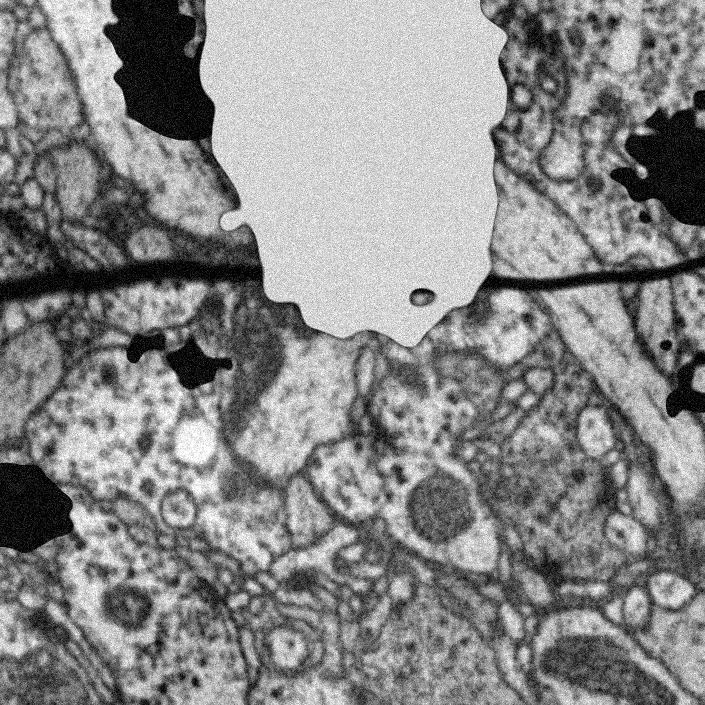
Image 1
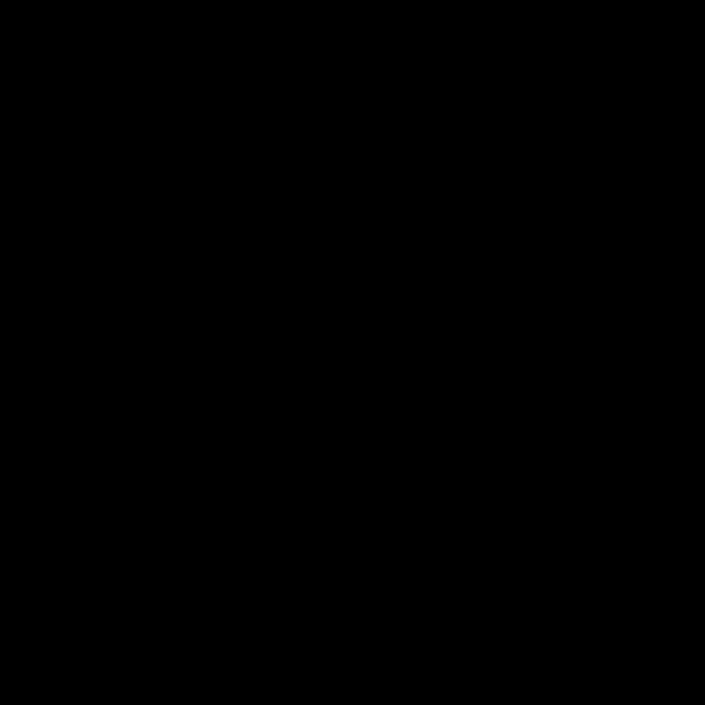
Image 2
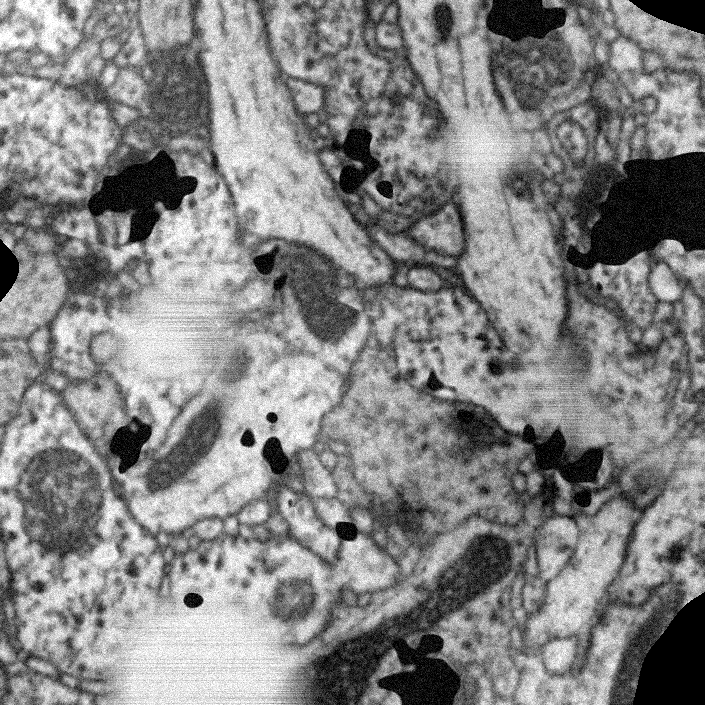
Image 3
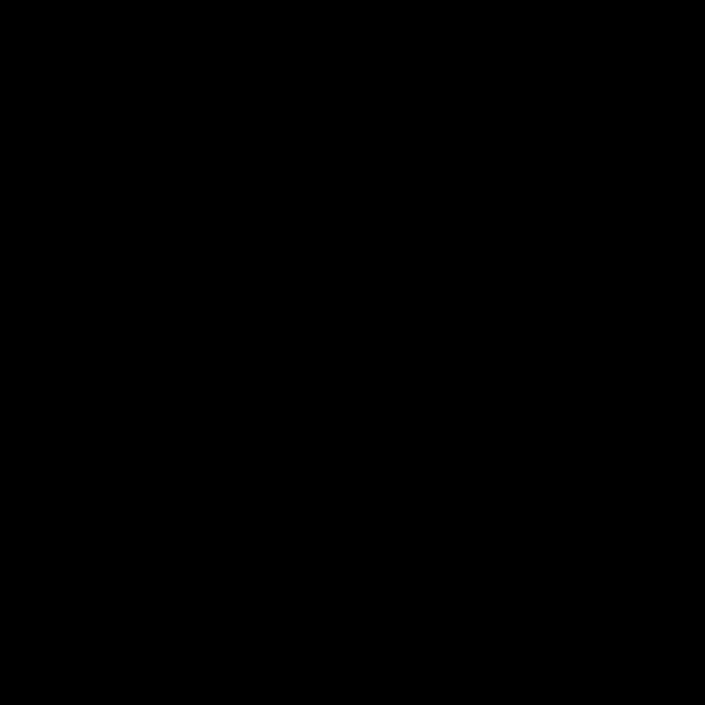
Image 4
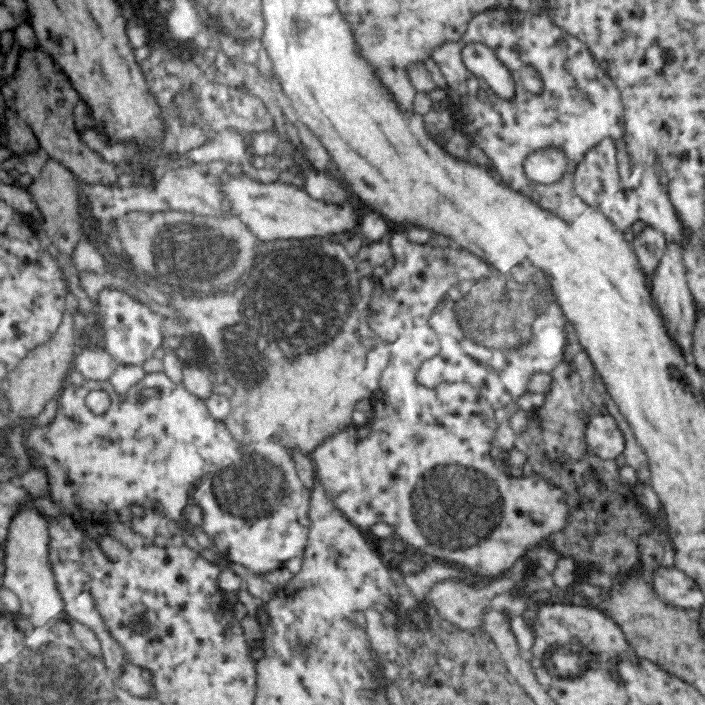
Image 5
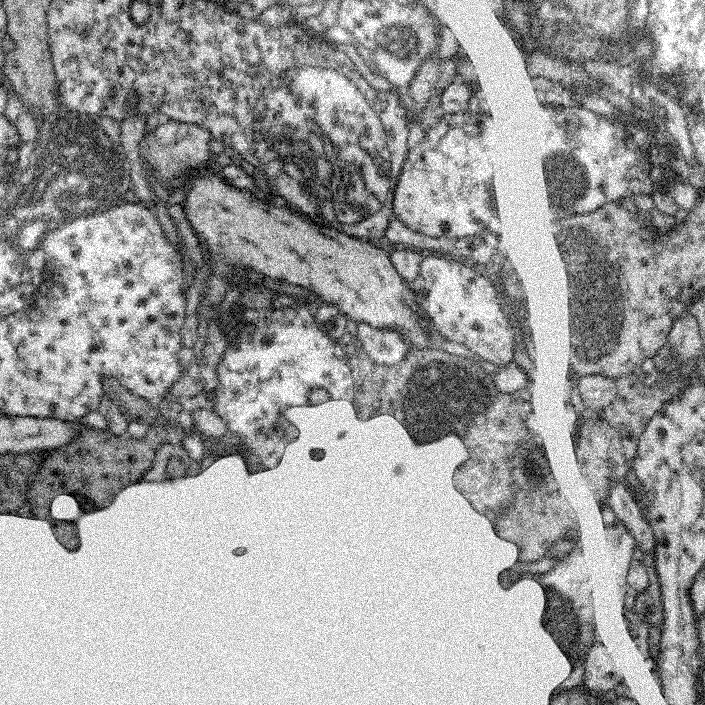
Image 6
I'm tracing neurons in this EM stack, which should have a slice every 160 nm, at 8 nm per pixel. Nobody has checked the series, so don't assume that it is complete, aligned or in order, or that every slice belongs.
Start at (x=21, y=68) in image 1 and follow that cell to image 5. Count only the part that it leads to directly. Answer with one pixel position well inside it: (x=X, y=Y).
(x=42, y=95)

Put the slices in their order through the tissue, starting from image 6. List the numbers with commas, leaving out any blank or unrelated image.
6, 3, 1, 5

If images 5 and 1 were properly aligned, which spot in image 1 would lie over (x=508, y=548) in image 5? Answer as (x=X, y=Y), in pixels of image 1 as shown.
(x=496, y=549)

